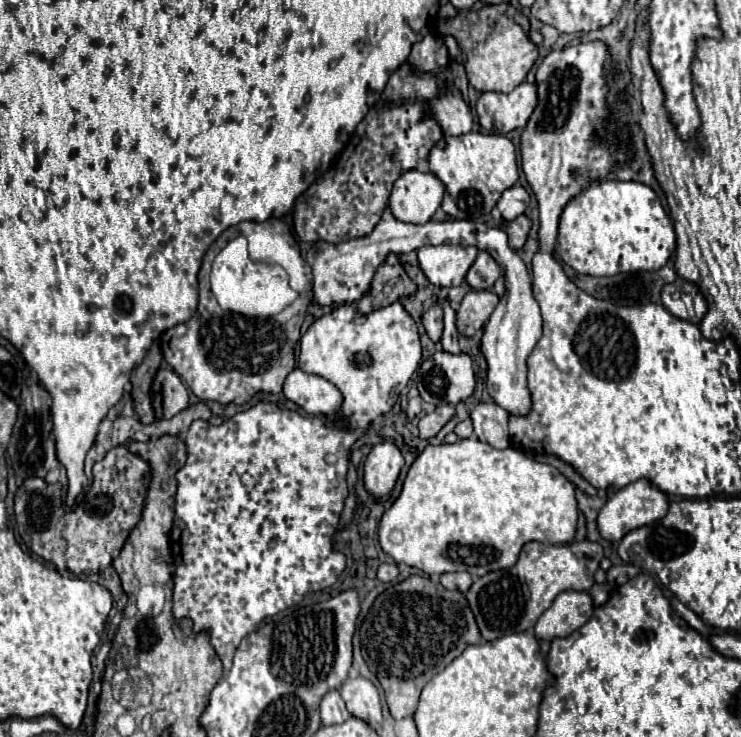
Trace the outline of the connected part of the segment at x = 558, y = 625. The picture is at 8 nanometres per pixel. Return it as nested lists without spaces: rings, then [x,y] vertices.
[[[567,591],[559,595],[553,605],[535,623],[535,639],[553,641],[557,637],[569,637],[583,627],[591,617],[593,601],[585,591]]]

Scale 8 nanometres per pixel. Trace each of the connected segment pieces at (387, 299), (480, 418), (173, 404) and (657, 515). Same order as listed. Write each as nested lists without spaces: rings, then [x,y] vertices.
[[[385,263],[375,275],[375,283],[371,285],[371,291],[359,301],[357,311],[361,315],[367,315],[375,309],[383,309],[395,301],[401,301],[403,297],[411,297],[415,295],[415,291],[417,285],[409,279],[403,265],[391,267]]]
[[[495,401],[475,405],[475,409],[471,411],[471,421],[475,425],[475,435],[479,441],[489,443],[495,449],[507,449],[511,445],[507,433],[509,413]]]
[[[159,369],[153,379],[151,391],[155,397],[155,411],[159,419],[171,419],[177,413],[189,409],[187,387],[173,369]]]
[[[641,479],[635,481],[623,489],[619,489],[599,511],[597,517],[597,525],[599,525],[599,533],[603,539],[607,541],[621,541],[629,531],[643,527],[647,523],[653,523],[657,519],[661,519],[667,513],[667,495],[661,493],[659,489],[655,489],[649,481]]]

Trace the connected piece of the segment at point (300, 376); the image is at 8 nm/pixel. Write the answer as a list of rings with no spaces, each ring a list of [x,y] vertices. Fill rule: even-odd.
[[[295,367],[283,385],[283,395],[305,409],[309,415],[327,415],[333,417],[339,409],[343,397],[335,385],[323,377],[311,375]]]

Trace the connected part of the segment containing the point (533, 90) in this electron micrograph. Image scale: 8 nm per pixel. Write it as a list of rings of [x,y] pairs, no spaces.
[[[521,83],[511,93],[483,93],[477,101],[477,117],[483,129],[509,133],[523,129],[537,107],[537,87]]]

